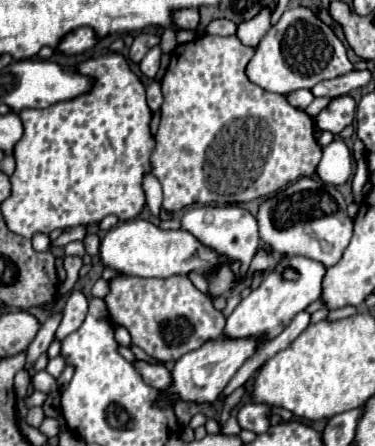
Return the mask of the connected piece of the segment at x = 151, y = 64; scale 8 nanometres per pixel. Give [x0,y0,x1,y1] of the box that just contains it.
[139,45,161,77]

